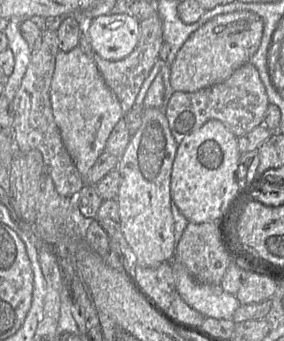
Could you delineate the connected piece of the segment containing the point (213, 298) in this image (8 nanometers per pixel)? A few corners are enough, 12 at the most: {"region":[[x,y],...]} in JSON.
{"region":[[172,262],[181,299],[205,318],[231,320],[240,303]]}

